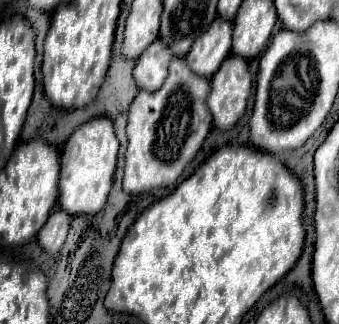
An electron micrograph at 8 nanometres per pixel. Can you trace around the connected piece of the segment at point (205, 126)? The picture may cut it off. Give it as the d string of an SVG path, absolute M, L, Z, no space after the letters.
M174 58L170 76L156 92L138 92L128 112L128 148L124 166L124 192L140 194L150 188L174 184L190 160L198 154L212 128L212 114L206 98L210 80L194 74L184 58Z

